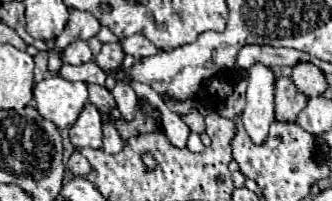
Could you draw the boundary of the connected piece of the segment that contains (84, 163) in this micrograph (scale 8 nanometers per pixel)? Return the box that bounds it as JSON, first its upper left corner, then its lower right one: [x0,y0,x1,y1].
[68,152,92,176]

